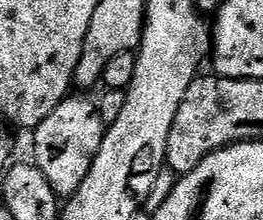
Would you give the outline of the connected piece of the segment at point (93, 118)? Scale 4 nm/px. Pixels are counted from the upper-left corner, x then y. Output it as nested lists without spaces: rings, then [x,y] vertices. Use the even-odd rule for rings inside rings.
[[[70,96],[64,98],[55,112],[51,112],[51,116],[47,116],[47,120],[32,131],[32,161],[41,169],[43,176],[47,176],[47,184],[51,184],[58,196],[76,194],[83,180],[87,180],[87,172],[91,172],[91,164],[103,144],[106,129],[96,101],[88,102],[85,98]]]

